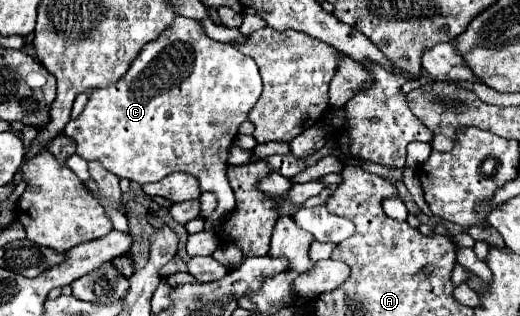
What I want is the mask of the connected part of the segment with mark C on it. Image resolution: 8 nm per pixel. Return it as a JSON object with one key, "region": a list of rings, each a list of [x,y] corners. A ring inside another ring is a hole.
{"region":[[[177,17],[171,27],[147,43],[129,71],[111,87],[93,89],[79,119],[69,121],[65,135],[77,143],[77,155],[85,161],[99,161],[117,177],[127,177],[139,185],[157,183],[171,173],[185,171],[199,179],[201,191],[217,195],[217,209],[205,221],[205,229],[215,233],[217,223],[235,207],[235,197],[227,181],[227,157],[239,125],[261,95],[261,77],[253,59],[247,59],[229,43],[209,39],[203,27],[187,17]]]}

